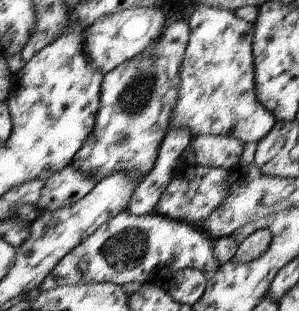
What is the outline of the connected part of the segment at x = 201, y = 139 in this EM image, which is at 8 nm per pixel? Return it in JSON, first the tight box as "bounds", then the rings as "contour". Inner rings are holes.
{"bounds":[190,135,244,171],"contour":[[[195,135],[190,147],[195,153],[196,164],[202,167],[221,167],[228,171],[239,163],[244,143],[229,135]]]}

